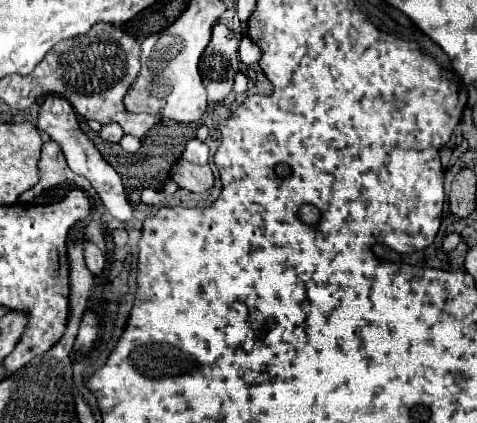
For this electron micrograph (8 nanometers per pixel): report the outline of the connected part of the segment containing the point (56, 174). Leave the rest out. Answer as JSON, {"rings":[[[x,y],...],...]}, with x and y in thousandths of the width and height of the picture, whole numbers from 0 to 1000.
{"rings":[[[103,333],[103,338],[90,338],[90,352],[86,352],[86,376],[82,376],[82,433],[61,447],[57,456],[44,461],[44,475],[61,475],[69,470],[73,461],[82,461],[90,447],[99,442],[115,442],[124,433],[157,433],[166,437],[182,461],[187,456],[199,456],[195,442],[187,437],[187,428],[178,428],[174,418],[161,418],[149,400],[140,400],[140,385],[136,385],[136,371],[128,362],[128,352]]]}

